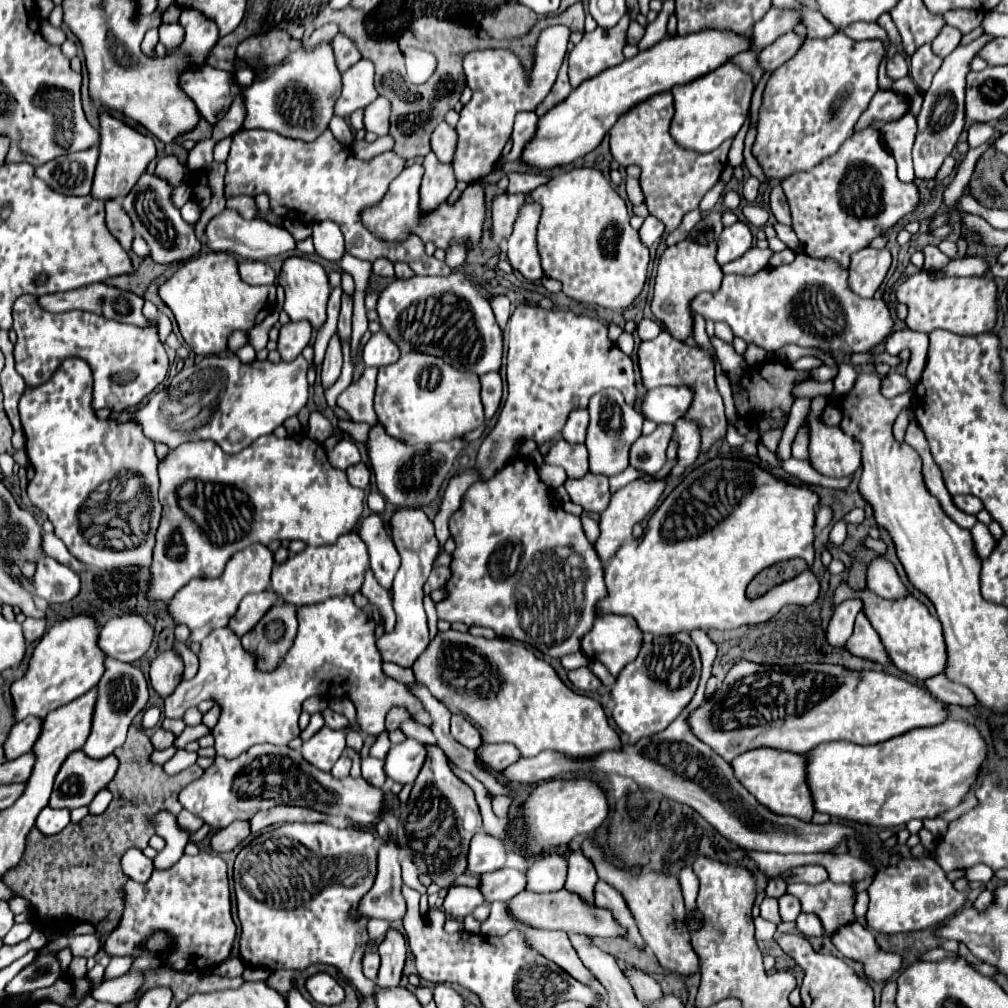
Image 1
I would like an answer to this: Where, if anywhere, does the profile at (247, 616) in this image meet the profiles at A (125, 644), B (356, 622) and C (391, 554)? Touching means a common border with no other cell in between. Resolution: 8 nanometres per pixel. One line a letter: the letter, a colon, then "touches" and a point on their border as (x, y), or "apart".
A: apart
B: touches (233, 631)
C: apart

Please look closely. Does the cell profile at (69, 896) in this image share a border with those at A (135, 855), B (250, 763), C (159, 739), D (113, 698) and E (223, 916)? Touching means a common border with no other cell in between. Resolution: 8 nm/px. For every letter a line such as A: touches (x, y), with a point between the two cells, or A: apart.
A: touches (122, 856)
B: touches (184, 787)
C: touches (150, 742)
D: touches (124, 740)
E: touches (122, 908)

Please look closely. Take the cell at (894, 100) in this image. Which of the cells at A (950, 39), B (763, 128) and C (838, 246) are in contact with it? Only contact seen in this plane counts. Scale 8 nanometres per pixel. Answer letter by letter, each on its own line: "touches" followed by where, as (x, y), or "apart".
A: apart
B: touches (865, 109)
C: touches (862, 129)

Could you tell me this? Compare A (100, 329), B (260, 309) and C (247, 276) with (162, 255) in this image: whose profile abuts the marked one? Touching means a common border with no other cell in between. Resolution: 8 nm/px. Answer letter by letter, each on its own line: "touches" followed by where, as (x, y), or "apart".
A: apart
B: touches (188, 260)
C: apart

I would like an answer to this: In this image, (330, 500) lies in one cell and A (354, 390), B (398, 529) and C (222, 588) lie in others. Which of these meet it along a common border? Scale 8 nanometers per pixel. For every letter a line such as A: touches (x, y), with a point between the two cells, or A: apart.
A: apart
B: apart
C: touches (223, 569)

